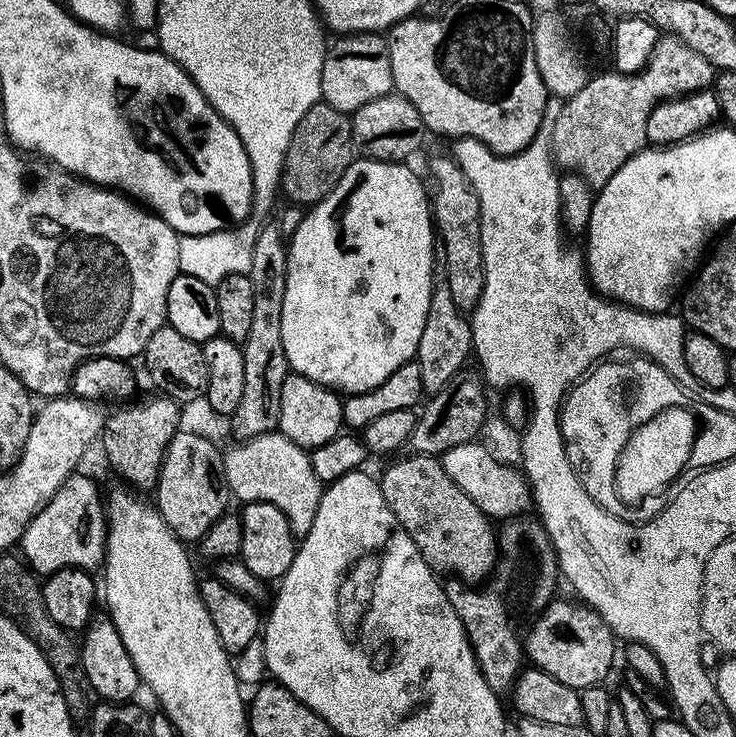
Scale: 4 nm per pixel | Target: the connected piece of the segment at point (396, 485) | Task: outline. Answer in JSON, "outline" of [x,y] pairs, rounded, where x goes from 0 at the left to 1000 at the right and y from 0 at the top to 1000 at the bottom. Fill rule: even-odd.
{"outline":[[[572,616],[572,619],[554,619],[550,624],[534,623],[530,631],[516,646],[516,664],[520,674],[524,676],[538,707],[546,712],[549,722],[568,741],[577,763],[594,777],[614,776],[618,786],[637,794],[647,795],[654,790],[662,788],[671,775],[671,761],[677,754],[677,722],[671,715],[670,707],[659,700],[655,692],[606,643],[602,628],[594,620]]]}

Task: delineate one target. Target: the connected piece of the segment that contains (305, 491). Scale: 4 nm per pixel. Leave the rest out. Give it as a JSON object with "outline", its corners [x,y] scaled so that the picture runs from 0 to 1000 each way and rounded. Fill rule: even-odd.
{"outline":[[[379,583],[372,586],[357,586],[356,590],[336,593],[322,598],[310,613],[303,615],[302,628],[304,631],[304,651],[311,662],[311,669],[327,682],[342,682],[345,680],[364,680],[383,692],[395,716],[405,727],[418,723],[425,712],[427,699],[431,697],[432,681],[436,680],[436,670],[440,657],[431,647],[421,627],[423,617],[399,600],[394,600]]]}

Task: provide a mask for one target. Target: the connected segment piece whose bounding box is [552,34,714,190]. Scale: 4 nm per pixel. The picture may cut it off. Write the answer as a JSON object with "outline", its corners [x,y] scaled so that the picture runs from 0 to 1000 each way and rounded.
{"outline":[[[898,47],[872,96],[851,100],[827,95],[817,103],[806,102],[785,128],[765,137],[762,153],[751,166],[750,214],[755,228],[788,239],[806,258],[819,255],[863,206],[876,199],[878,168],[894,142],[918,130],[966,121],[969,114],[969,90],[948,68],[938,68],[918,49]]]}

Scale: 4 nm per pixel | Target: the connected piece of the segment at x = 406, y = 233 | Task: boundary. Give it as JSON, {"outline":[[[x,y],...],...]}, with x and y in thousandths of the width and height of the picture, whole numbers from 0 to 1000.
{"outline":[[[480,216],[478,224],[473,227],[470,236],[465,236],[465,242],[454,252],[454,258],[448,258],[446,267],[423,278],[421,286],[390,332],[391,370],[389,372],[389,404],[383,410],[383,469],[389,475],[391,498],[401,509],[414,510],[427,518],[442,521],[462,535],[508,529],[508,524],[524,518],[524,513],[530,513],[530,507],[535,507],[541,497],[564,484],[568,459],[573,459],[573,442],[579,442],[579,426],[590,406],[587,398],[590,305],[577,246],[575,250],[554,227],[556,224],[549,220],[531,223],[518,217]]]}

